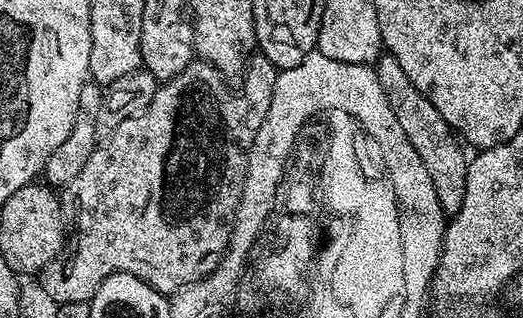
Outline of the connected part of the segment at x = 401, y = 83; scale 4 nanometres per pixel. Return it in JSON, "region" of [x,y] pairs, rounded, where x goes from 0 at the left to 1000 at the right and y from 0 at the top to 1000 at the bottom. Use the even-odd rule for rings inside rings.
{"region":[[[740,170],[728,173],[715,211],[723,258],[730,270],[730,296],[738,296],[746,321],[746,346],[753,346],[753,371],[761,371],[761,396],[776,409],[776,434],[784,434],[784,459],[799,472],[799,491],[807,497],[822,547],[822,566],[830,572],[843,664],[849,667],[851,682],[870,679],[883,648],[883,623],[891,623],[891,547],[897,506],[897,494],[887,491],[889,469],[874,418],[866,415],[853,371],[845,371],[837,346],[830,346],[830,321],[822,321],[822,308],[815,308],[815,296],[807,296],[807,283],[799,283],[799,270],[792,270],[784,245],[776,245],[776,220],[769,220],[761,182]]]}

